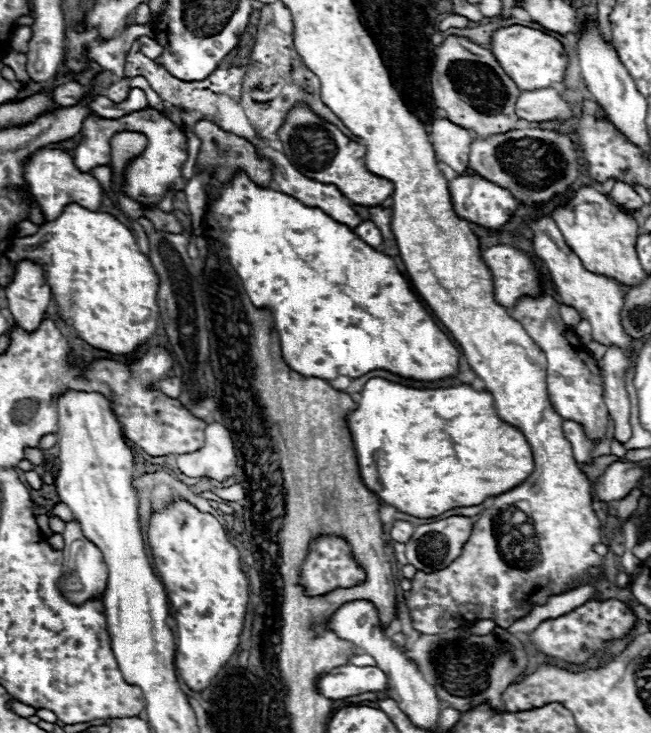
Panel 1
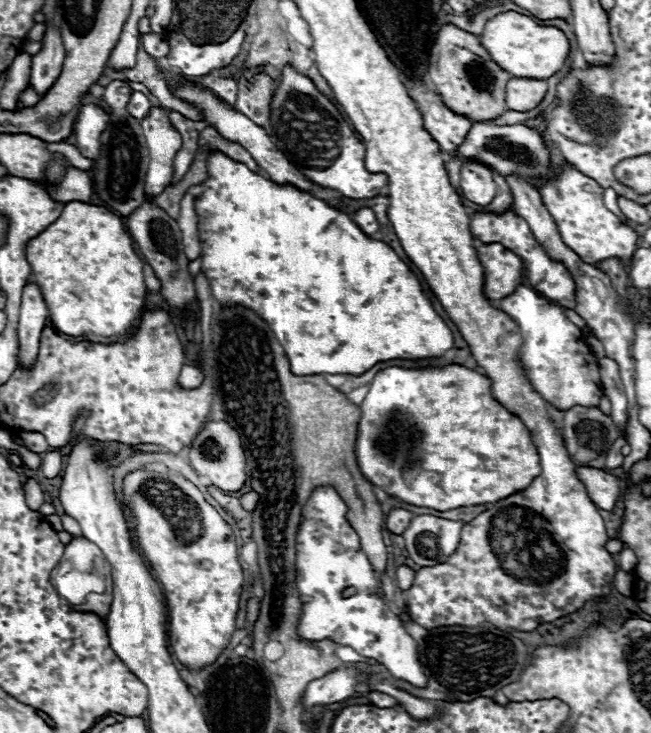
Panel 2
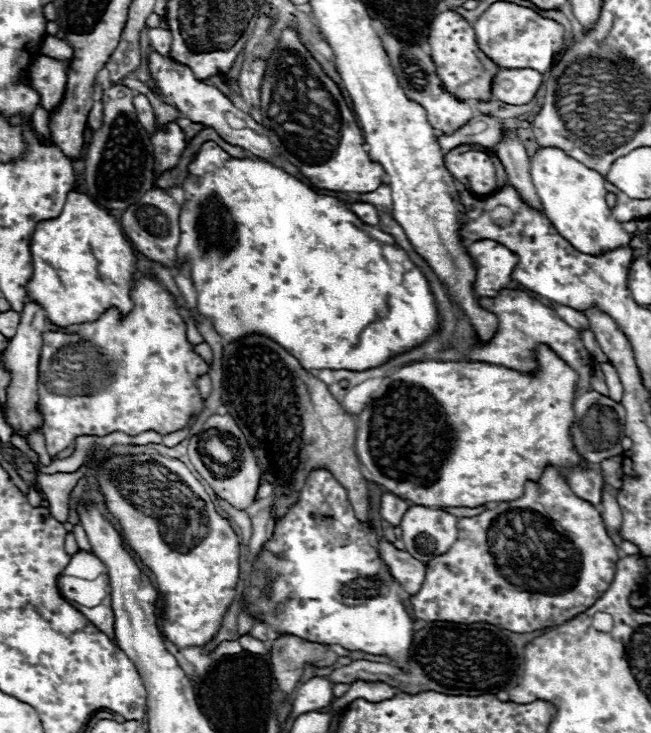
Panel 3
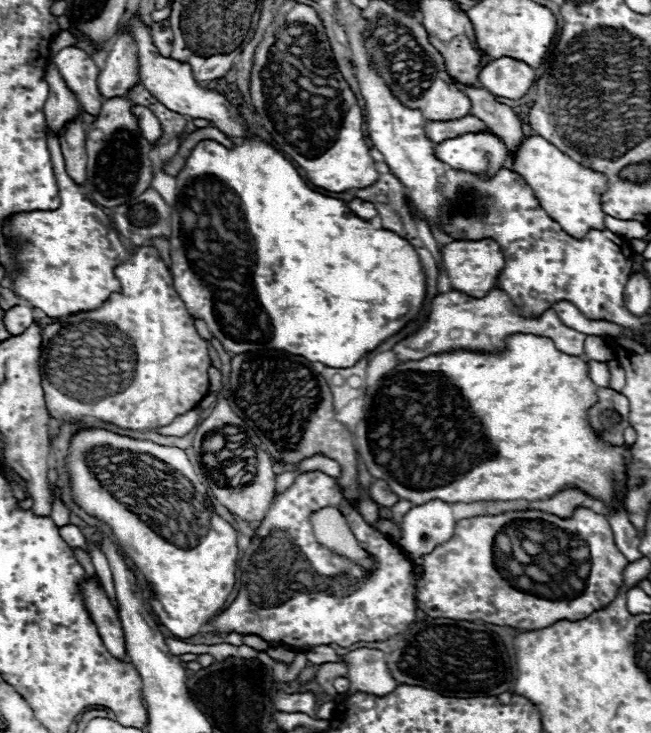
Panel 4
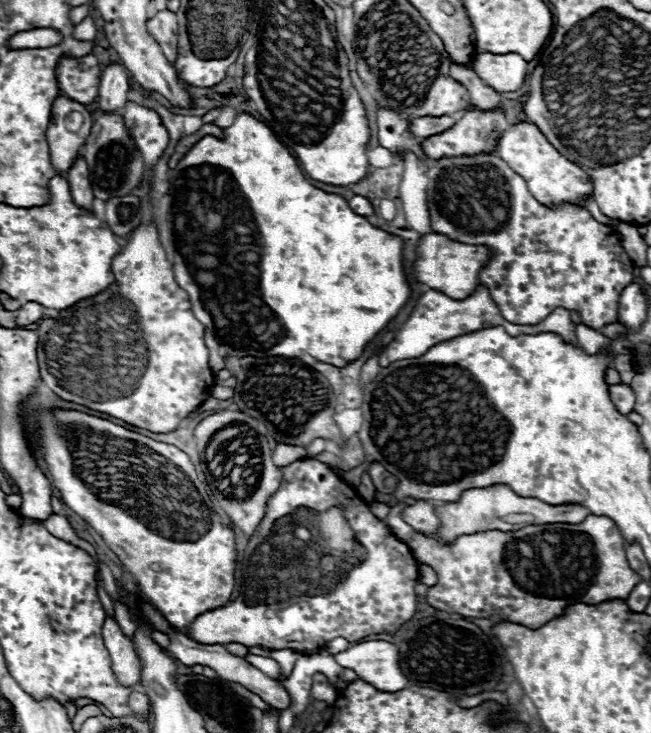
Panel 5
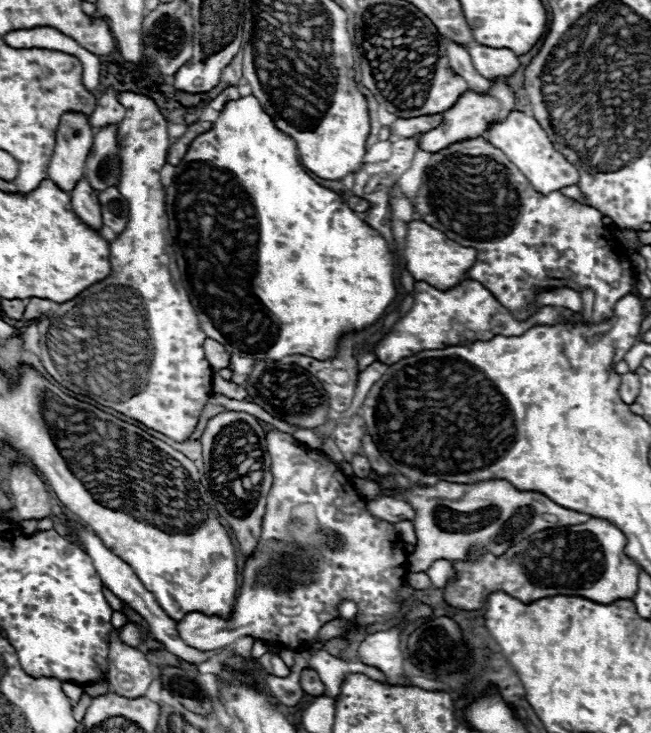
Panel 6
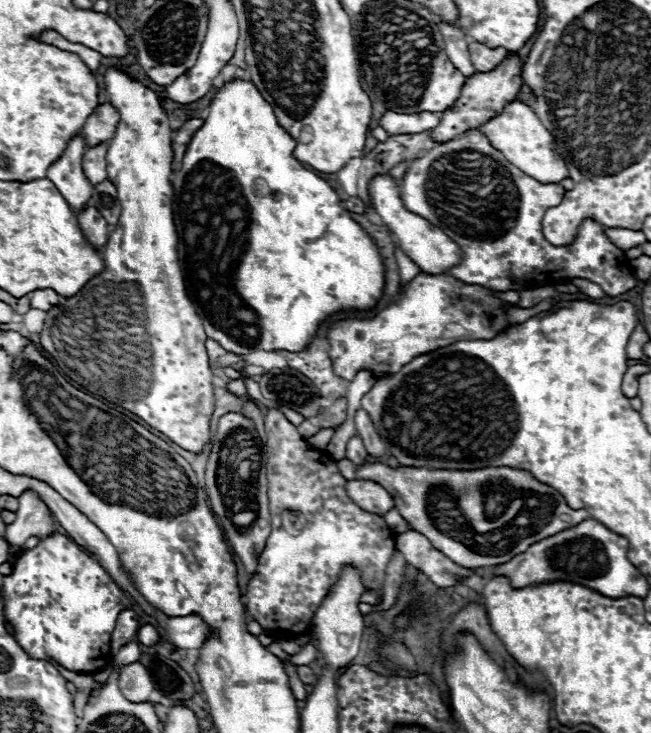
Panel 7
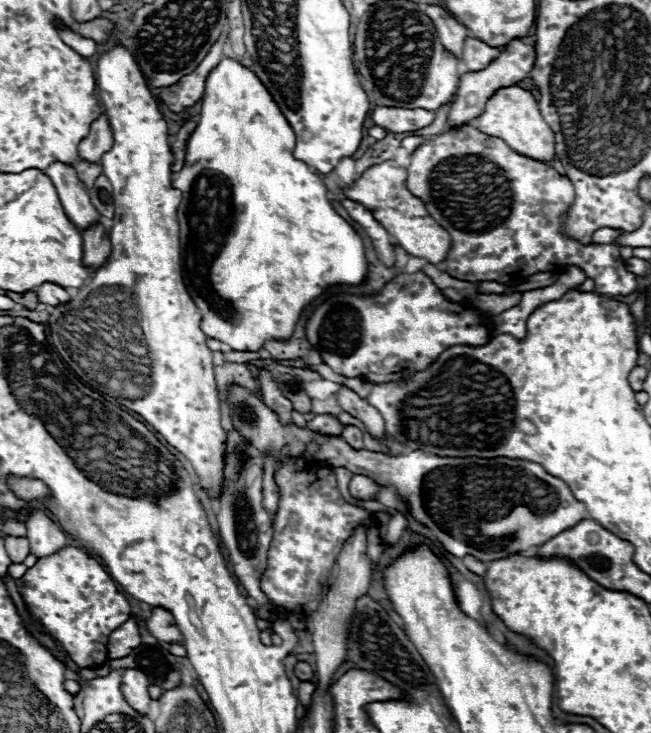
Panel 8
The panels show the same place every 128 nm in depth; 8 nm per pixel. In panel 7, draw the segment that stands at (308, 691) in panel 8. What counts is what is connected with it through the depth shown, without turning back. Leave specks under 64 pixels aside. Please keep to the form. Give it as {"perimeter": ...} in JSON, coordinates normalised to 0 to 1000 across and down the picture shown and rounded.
{"perimeter":[[[445,909],[439,917],[442,917],[442,922],[445,922],[445,936],[449,936],[452,950],[455,950],[458,955],[470,955],[470,941],[467,941],[467,933],[458,928],[458,917],[455,917],[455,911]]]}

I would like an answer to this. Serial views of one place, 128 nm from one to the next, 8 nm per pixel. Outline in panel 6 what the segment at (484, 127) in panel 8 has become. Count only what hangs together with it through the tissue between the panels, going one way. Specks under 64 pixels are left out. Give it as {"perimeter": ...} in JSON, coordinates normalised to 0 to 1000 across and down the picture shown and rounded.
{"perimeter":[[[786,150],[774,166],[762,166],[753,172],[750,180],[743,180],[743,191],[753,194],[759,202],[771,205],[780,218],[814,246],[817,256],[829,265],[845,265],[869,254],[888,251],[888,232],[848,199],[845,188],[820,158]]]}

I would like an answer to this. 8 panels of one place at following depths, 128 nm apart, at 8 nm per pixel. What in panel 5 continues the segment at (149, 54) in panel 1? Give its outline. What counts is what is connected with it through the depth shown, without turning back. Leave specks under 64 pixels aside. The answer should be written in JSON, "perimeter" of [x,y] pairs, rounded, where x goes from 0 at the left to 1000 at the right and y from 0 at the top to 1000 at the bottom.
{"perimeter":[[[249,14],[233,27],[224,30],[224,38],[227,38],[230,49],[246,60],[252,76],[261,85],[267,85],[270,76],[273,76],[273,63],[270,63],[273,30],[270,30],[270,19],[261,16],[261,14]]]}

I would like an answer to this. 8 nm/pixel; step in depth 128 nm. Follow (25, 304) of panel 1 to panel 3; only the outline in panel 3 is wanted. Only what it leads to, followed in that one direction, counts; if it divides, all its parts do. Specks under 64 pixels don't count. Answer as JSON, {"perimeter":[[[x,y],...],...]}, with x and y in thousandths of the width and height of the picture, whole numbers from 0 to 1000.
{"perimeter":[[[43,409],[34,428],[31,428],[28,450],[18,458],[18,464],[12,467],[9,483],[6,483],[9,502],[18,508],[18,521],[12,527],[12,548],[9,548],[6,568],[9,568],[9,576],[34,595],[49,584],[65,581],[65,570],[52,562],[52,554],[58,548],[58,494],[61,494],[68,445],[71,445],[68,420],[61,415],[52,415],[49,409]]]}

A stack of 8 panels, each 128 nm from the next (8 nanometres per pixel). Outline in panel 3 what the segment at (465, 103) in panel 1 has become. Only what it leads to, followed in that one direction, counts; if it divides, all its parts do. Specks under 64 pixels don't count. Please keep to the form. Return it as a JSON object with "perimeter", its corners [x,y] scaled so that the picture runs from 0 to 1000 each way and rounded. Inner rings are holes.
{"perimeter":[[[685,14],[673,19],[661,33],[661,79],[667,82],[667,90],[673,93],[673,106],[679,109],[679,117],[694,131],[704,131],[704,136],[734,136],[750,139],[756,126],[756,109],[765,101],[765,90],[737,68],[728,38],[700,16]],[[679,93],[679,95],[676,95]]]}

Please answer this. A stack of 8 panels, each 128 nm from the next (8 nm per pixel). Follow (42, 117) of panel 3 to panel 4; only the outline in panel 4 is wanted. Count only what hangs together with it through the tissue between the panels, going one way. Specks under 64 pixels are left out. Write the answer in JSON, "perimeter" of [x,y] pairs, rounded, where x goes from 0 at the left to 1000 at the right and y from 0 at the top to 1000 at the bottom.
{"perimeter":[[[74,175],[71,196],[77,202],[89,256],[95,265],[92,284],[28,292],[22,295],[28,303],[9,306],[6,319],[31,333],[25,355],[34,371],[22,385],[22,398],[77,434],[98,434],[154,420],[172,398],[184,398],[187,390],[175,377],[175,366],[190,360],[200,347],[184,330],[184,322],[175,314],[169,297],[157,289],[154,281],[138,276],[101,237],[92,194]]]}

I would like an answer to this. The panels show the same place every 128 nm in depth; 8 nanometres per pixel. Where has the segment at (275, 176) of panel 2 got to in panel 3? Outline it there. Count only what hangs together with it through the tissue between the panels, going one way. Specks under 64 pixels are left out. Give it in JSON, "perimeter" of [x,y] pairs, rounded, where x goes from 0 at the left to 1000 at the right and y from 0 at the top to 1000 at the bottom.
{"perimeter":[[[240,71],[230,74],[230,79],[227,79],[227,93],[230,93],[233,109],[240,112],[246,128],[249,128],[261,142],[267,142],[267,145],[273,147],[273,153],[280,153],[280,156],[283,156],[286,161],[292,161],[295,166],[313,169],[313,172],[320,172],[320,175],[329,175],[350,196],[369,199],[369,202],[381,205],[387,213],[424,224],[427,207],[424,207],[421,196],[412,191],[412,186],[406,183],[402,172],[393,169],[378,153],[366,150],[335,120],[307,112],[307,109],[295,101],[295,95],[292,95],[289,90],[273,87],[273,85],[267,85],[264,79],[252,79],[252,76],[240,74]]]}

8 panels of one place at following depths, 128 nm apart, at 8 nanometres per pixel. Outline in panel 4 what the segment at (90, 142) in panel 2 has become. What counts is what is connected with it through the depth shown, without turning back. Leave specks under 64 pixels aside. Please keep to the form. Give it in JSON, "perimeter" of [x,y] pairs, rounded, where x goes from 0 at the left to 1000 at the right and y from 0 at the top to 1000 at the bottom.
{"perimeter":[[[104,63],[83,76],[83,87],[104,120],[123,136],[129,153],[151,158],[157,147],[157,128],[151,123],[154,93],[141,85],[141,79],[129,68]]]}

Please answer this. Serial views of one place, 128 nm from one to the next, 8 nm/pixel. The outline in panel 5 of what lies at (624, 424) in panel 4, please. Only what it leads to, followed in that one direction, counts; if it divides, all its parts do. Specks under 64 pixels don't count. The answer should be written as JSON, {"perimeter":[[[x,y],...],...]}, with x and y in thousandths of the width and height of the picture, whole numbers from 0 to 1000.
{"perimeter":[[[946,524],[946,527],[937,527],[934,529],[937,535],[937,546],[943,548],[943,554],[949,557],[949,562],[955,562],[959,568],[965,568],[971,559],[974,559],[974,535],[968,532],[968,527],[959,527],[959,524]]]}

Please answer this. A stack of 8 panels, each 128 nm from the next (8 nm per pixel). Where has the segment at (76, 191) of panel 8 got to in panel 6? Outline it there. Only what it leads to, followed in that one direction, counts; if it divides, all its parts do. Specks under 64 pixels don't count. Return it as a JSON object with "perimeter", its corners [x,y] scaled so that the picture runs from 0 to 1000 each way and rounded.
{"perimeter":[[[98,153],[92,158],[74,243],[104,265],[129,240],[129,221],[141,202],[141,188],[144,177],[138,175],[132,156]]]}

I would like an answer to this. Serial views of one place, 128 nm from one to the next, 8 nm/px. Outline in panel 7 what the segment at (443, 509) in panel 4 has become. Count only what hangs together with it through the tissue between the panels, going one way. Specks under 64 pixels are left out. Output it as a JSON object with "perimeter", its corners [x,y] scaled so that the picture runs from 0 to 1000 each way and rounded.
{"perimeter":[[[538,655],[531,660],[535,677],[562,698],[590,704],[599,693],[605,693],[605,679],[581,660],[559,658],[559,655]]]}

